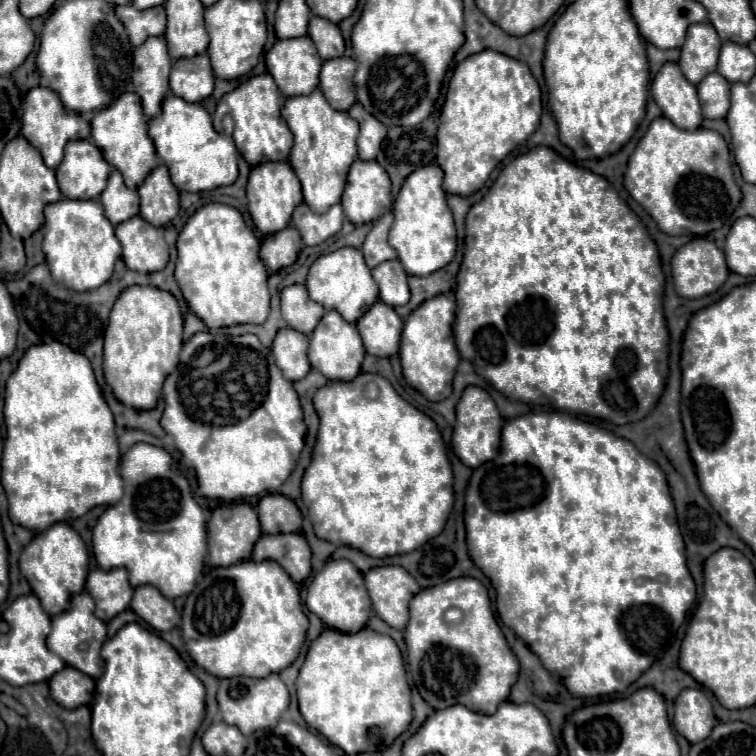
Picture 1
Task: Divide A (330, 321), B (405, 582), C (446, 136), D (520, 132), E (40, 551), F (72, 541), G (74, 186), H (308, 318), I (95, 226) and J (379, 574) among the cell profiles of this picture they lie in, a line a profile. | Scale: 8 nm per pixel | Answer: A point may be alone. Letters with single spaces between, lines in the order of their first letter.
A
B J
C D
E F
G
H
I

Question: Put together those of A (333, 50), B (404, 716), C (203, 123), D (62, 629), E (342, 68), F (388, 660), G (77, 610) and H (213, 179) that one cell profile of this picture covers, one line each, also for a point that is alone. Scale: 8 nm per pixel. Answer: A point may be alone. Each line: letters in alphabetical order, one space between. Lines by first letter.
A
B F
C H
D G
E

